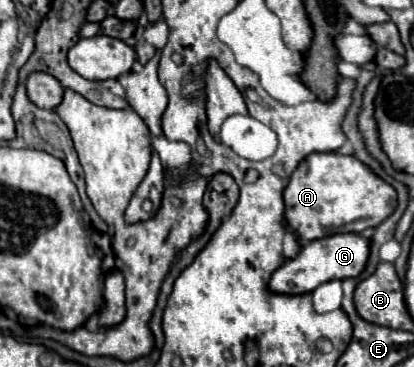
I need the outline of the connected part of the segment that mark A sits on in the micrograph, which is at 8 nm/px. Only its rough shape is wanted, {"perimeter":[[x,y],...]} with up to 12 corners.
{"perimeter":[[311,153],[283,191],[301,243],[361,233],[397,191],[355,155]]}

